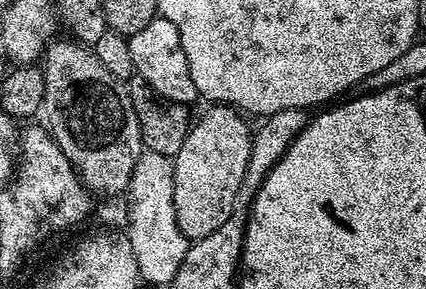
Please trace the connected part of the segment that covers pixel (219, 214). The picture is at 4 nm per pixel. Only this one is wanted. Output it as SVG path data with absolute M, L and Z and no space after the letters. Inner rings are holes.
M215 104L199 121L190 125L187 137L173 157L173 207L176 210L176 225L187 241L194 242L213 234L217 226L225 226L231 216L236 215L235 203L241 200L243 179L249 166L251 153L252 125L247 125L248 117L240 109L226 104Z

